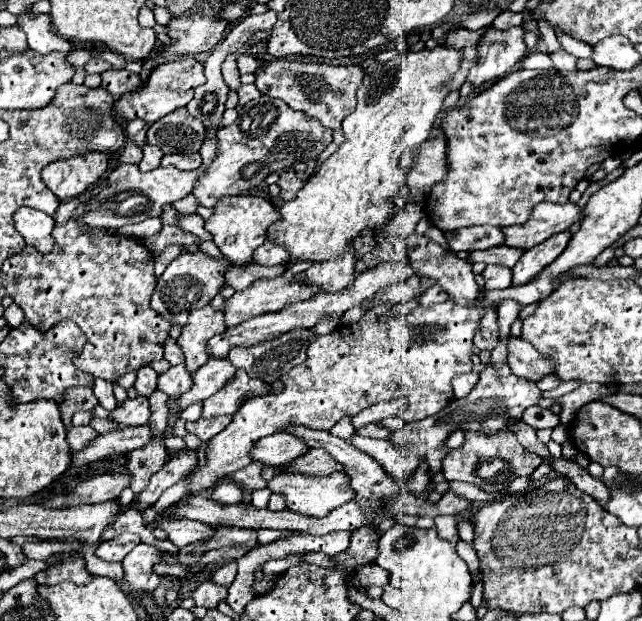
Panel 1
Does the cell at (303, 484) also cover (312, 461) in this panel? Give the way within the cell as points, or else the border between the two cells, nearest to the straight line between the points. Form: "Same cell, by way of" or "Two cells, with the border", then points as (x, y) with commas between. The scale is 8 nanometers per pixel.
Two cells, with the border (280, 470), (281, 472), (320, 475), (329, 475), (336, 471), (345, 472)

